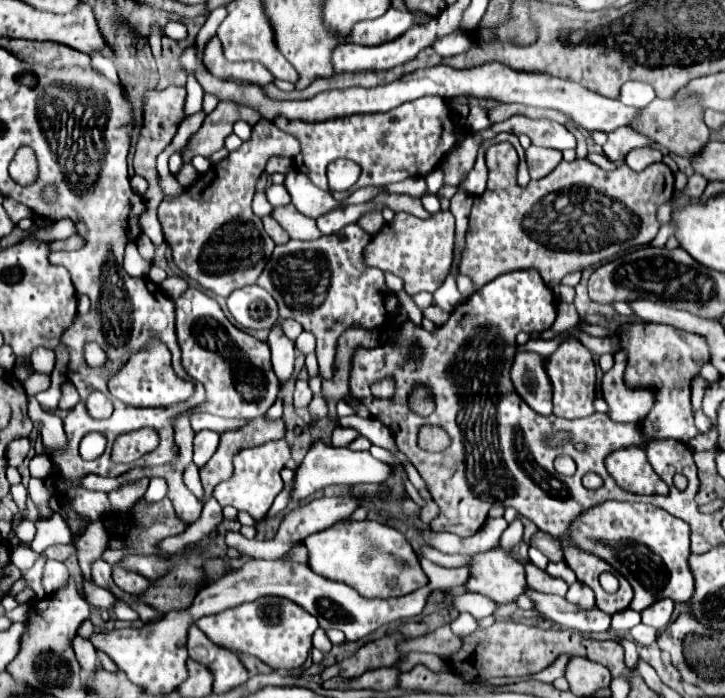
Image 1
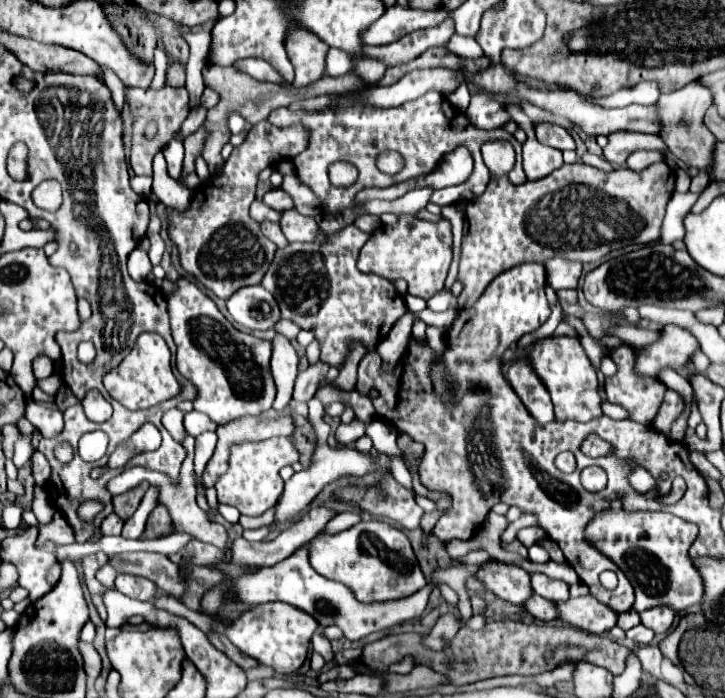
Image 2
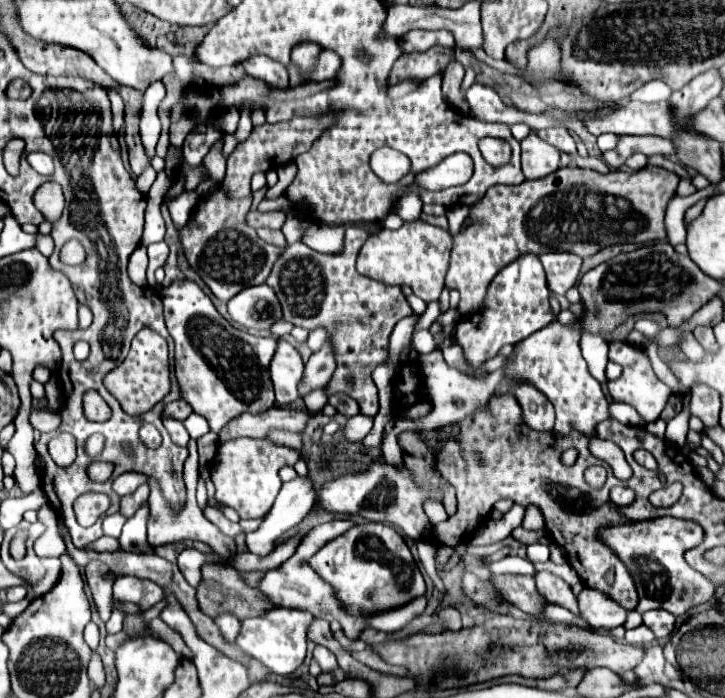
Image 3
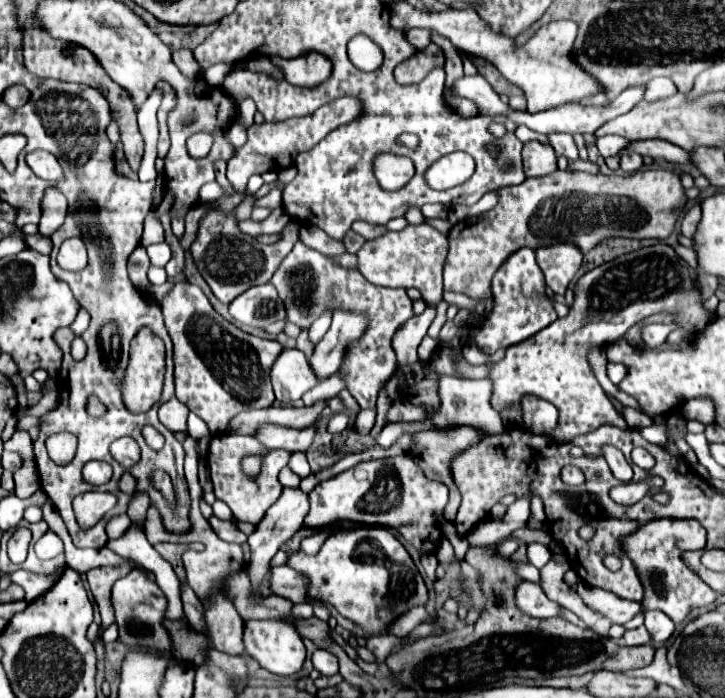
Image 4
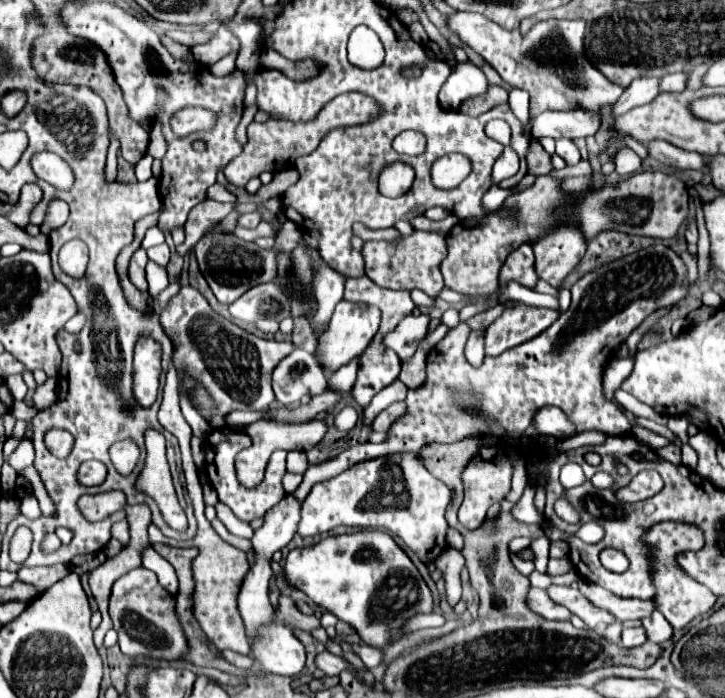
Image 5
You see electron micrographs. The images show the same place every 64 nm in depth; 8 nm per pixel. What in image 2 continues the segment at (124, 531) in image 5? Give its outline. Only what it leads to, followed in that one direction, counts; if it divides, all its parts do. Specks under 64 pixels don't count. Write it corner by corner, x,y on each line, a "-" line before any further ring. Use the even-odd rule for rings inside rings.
110,514
108,518
102,520
100,528
102,528
104,534
120,534
120,532
122,532
122,524
124,524
124,522
122,522
116,514

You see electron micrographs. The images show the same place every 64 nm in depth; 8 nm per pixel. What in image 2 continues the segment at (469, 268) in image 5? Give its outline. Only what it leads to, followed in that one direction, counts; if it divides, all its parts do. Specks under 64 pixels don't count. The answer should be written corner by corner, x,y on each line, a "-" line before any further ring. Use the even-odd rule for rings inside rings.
488,140
482,146
482,156
484,164
492,172
492,180
486,192
470,201
466,207
466,234
462,238
462,256
458,270
458,280
464,284
464,290
458,296
458,310
470,308
500,272
514,268
518,264
526,262
544,264
544,260
550,260
550,256
560,256
564,260
576,260
586,264
602,260
606,254
610,254
610,250
620,250
626,248
628,244
650,244
660,238
664,210
674,192
676,180
674,170
664,162
656,162
642,172
634,172
630,168
602,172
598,168
574,162
564,164
546,178
513,185
508,180
508,172
514,168
516,156
510,142

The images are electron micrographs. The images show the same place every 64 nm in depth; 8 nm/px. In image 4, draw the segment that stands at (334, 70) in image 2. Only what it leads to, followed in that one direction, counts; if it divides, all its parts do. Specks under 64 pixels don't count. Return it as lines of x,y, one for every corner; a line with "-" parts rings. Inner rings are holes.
320,52
292,58
292,60
272,58
272,62
282,68
290,84
302,86
302,88
322,84
328,78
328,72
332,72
332,62

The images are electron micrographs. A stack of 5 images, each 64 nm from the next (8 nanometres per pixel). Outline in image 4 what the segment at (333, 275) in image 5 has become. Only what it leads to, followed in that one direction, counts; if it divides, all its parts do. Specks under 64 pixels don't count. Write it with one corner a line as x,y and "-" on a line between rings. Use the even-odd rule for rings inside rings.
326,312
326,314
322,314
322,316
310,326
308,336
310,336
310,342
312,342
312,344
318,344
318,342
322,340
324,332
330,328
330,320
332,320
332,314

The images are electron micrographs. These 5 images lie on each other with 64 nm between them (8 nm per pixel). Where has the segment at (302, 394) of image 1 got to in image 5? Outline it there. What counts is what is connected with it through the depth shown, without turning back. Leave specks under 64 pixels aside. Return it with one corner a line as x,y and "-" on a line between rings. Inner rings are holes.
338,302
334,316
332,316
332,324
328,326
328,332
324,332
320,336
318,348
316,348
316,358
320,360
320,366
326,372
336,372
340,366
348,364
352,358
356,358
372,340
372,336
376,334
380,324
380,310
374,306
366,306
366,304
348,304
348,302

